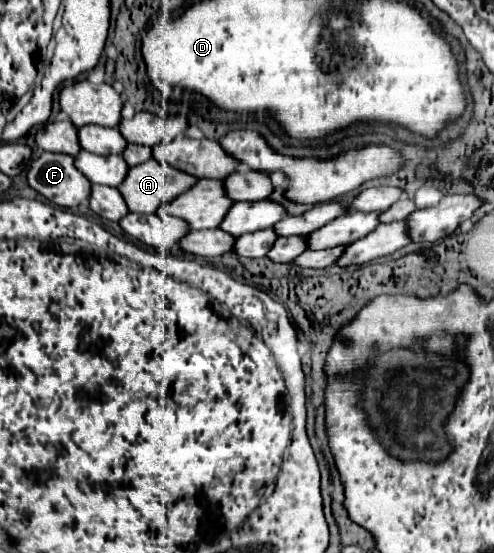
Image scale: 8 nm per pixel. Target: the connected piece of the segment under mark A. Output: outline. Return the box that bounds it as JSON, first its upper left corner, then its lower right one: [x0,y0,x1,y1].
[118,158,198,214]

